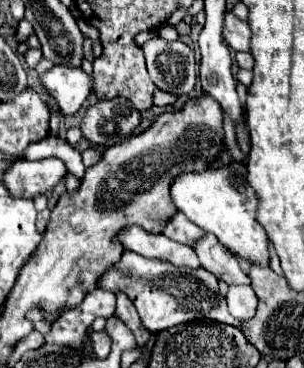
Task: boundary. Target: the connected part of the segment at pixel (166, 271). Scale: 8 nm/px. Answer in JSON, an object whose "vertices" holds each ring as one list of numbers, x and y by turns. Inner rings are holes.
{"vertices":[[124,251,122,259,106,269,102,277,98,279,98,289,112,291,112,293,124,293,134,303,142,325,150,333,158,333,162,329,192,321,192,319,214,319,230,325,240,325,240,321,234,321,230,317,226,299,218,291,218,279,212,273,206,273,206,269,174,269,174,265,166,265,162,261,146,261,146,257]]}

